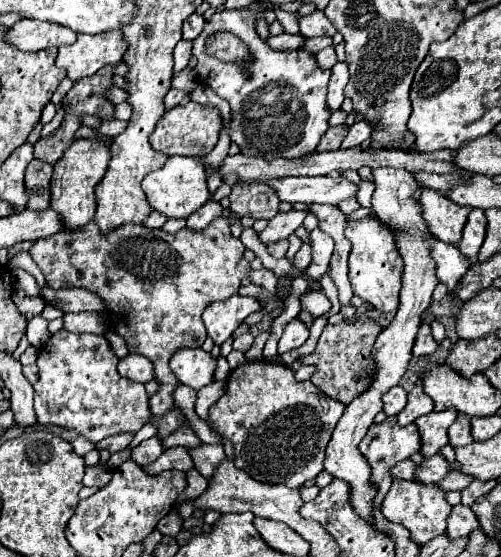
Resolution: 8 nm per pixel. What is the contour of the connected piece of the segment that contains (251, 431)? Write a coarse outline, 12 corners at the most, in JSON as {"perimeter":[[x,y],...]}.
{"perimeter":[[246,362],[210,406],[234,464],[300,488],[344,406]]}

